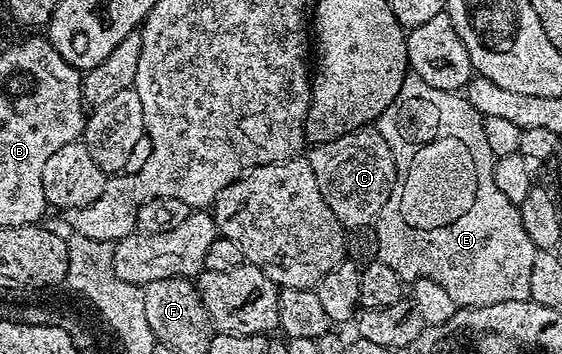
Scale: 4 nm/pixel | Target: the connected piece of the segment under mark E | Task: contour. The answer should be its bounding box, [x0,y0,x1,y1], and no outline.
[374,74,538,308]

